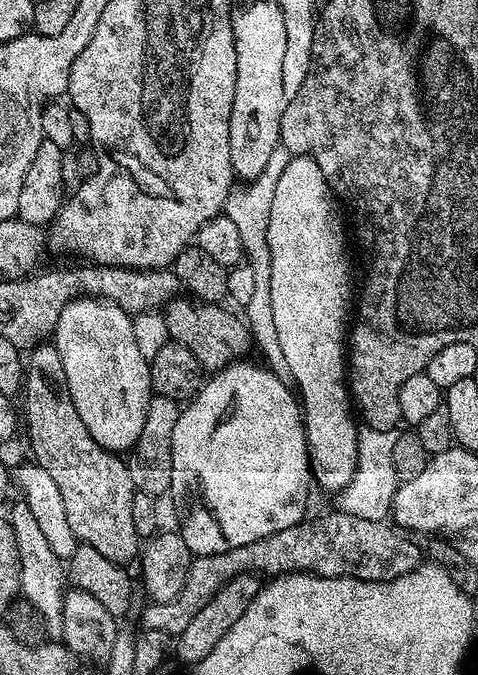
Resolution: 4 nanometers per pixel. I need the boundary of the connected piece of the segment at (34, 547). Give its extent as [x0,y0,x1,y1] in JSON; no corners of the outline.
[10,502,66,637]

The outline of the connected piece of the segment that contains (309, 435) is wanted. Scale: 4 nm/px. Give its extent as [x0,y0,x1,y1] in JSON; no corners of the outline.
[268,156,358,494]

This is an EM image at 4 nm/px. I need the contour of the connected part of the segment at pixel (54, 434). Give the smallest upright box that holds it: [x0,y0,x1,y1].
[22,343,142,566]

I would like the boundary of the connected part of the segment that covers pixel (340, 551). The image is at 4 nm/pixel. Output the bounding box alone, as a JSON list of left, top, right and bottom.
[143,510,422,638]

